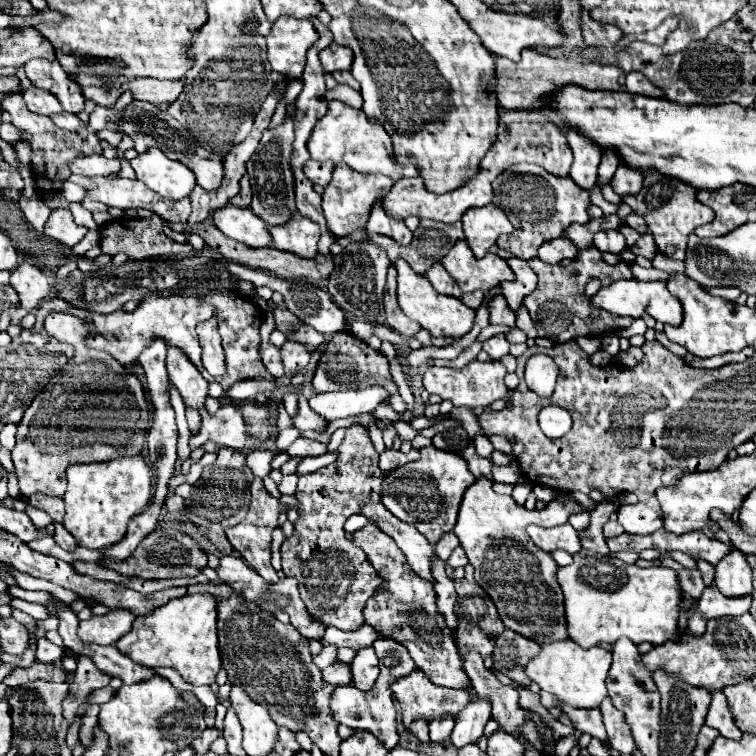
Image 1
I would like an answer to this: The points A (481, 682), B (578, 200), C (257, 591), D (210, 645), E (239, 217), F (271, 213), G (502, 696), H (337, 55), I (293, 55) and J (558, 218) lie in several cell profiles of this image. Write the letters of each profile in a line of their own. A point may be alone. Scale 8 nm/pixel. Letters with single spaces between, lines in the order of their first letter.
A G
B J
C
D
E
F
H
I

